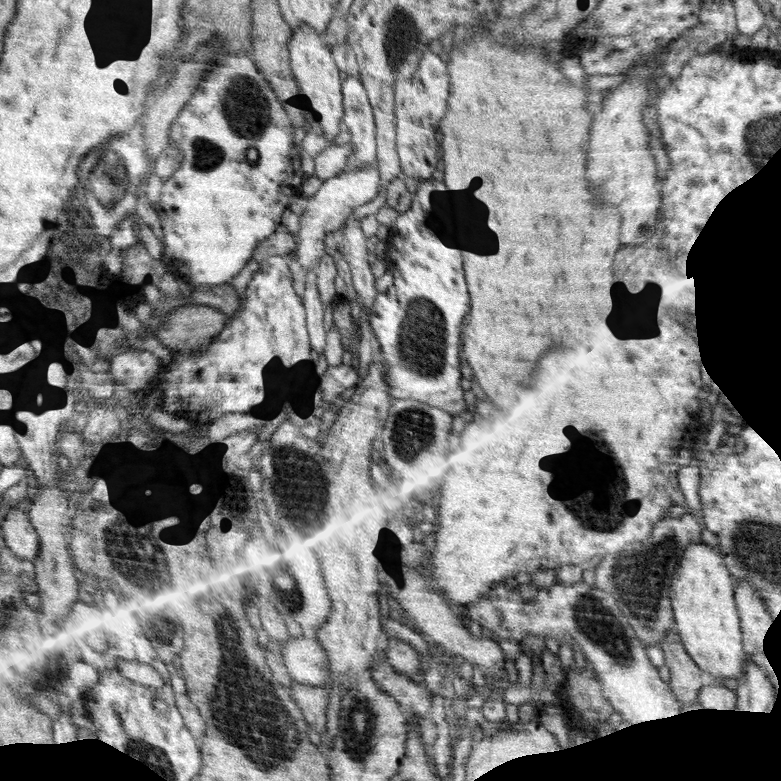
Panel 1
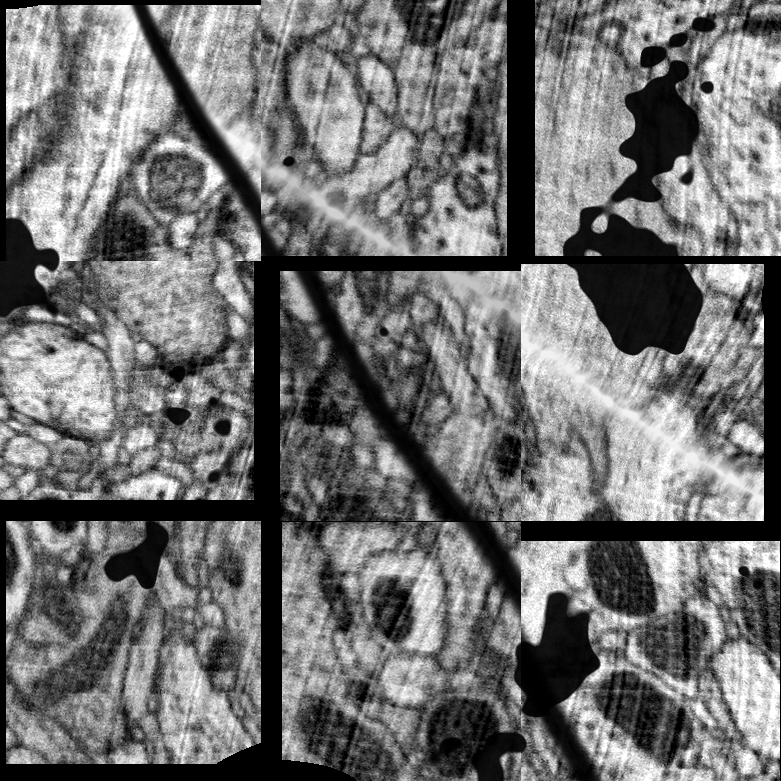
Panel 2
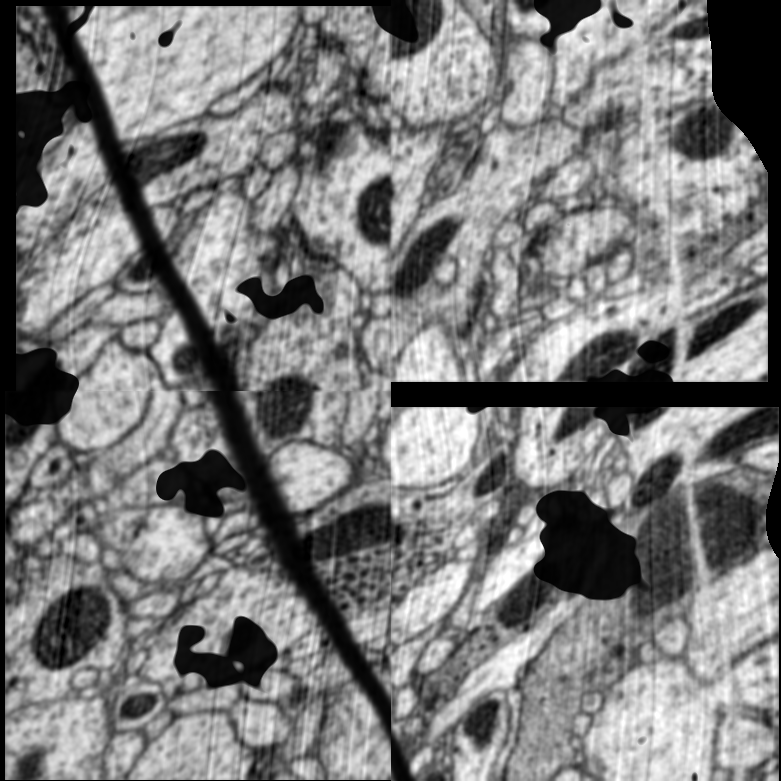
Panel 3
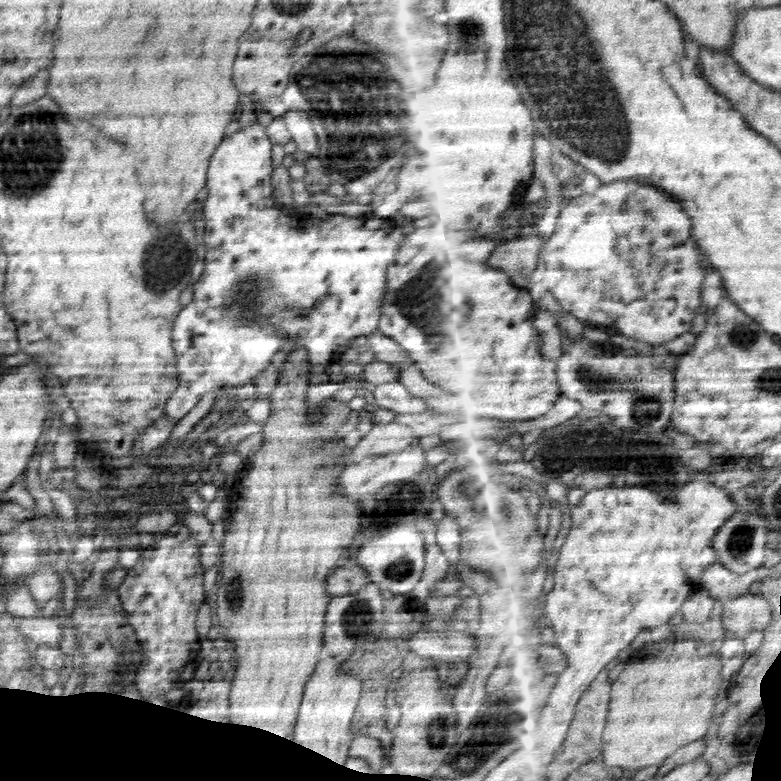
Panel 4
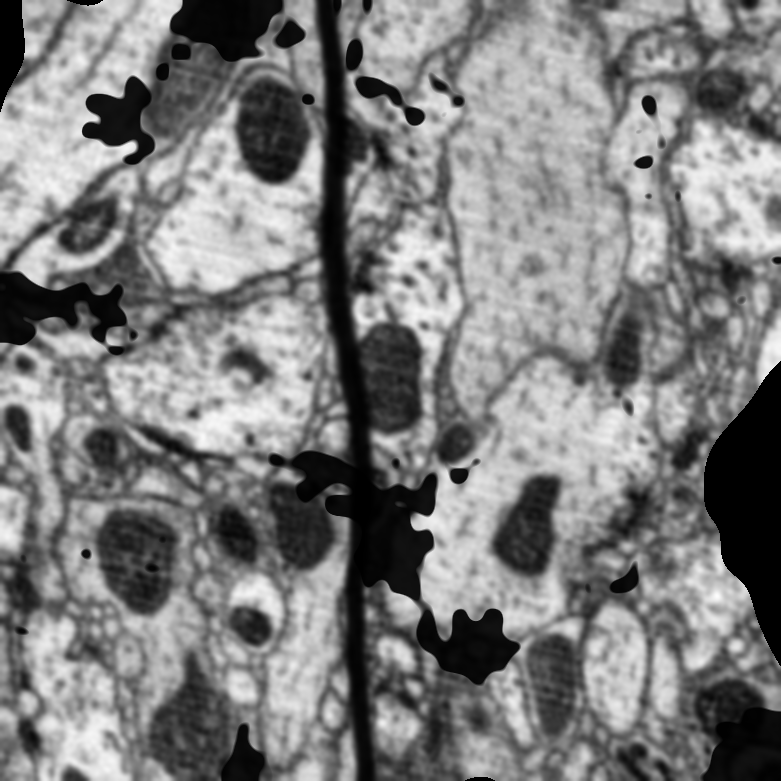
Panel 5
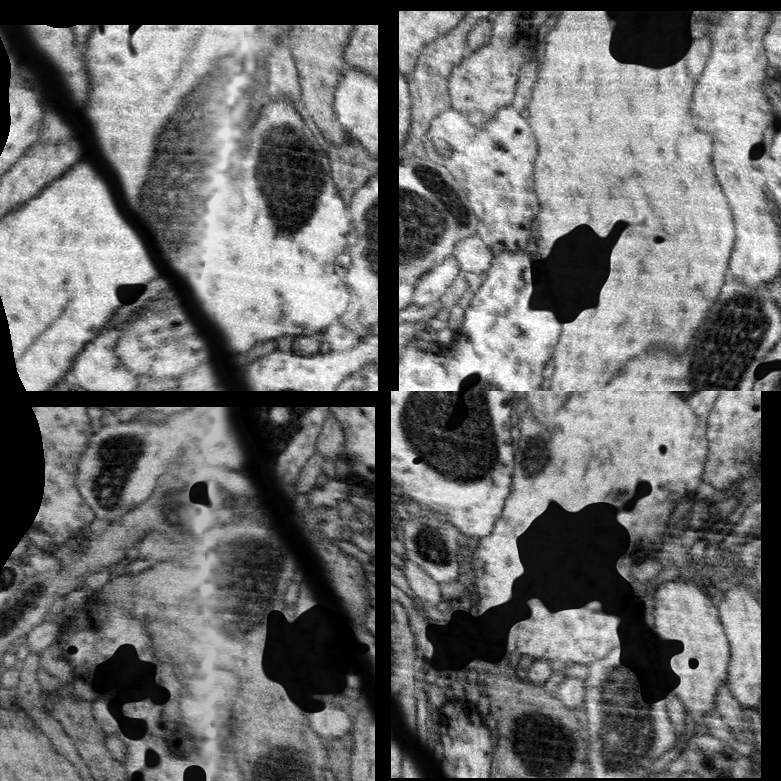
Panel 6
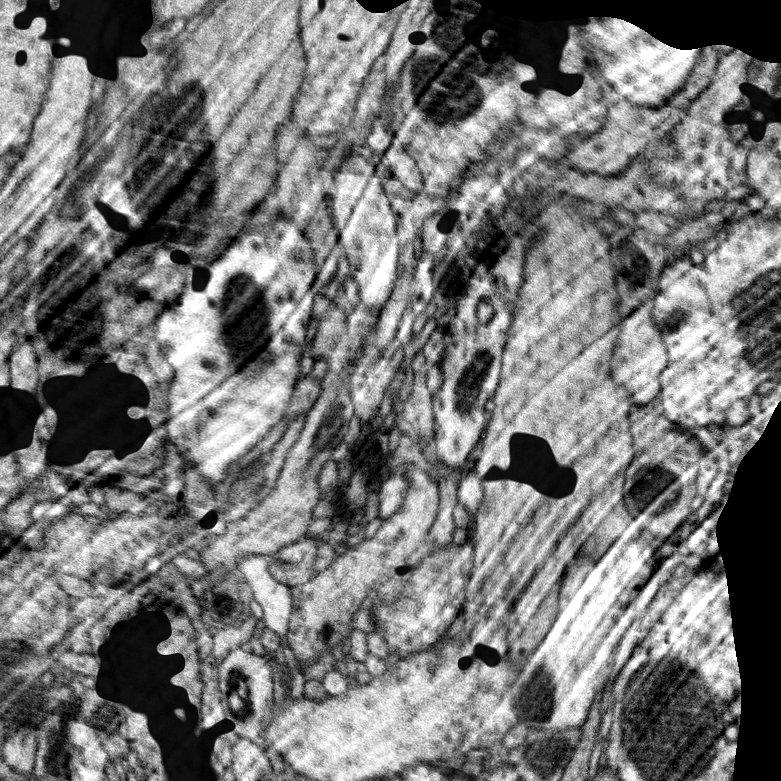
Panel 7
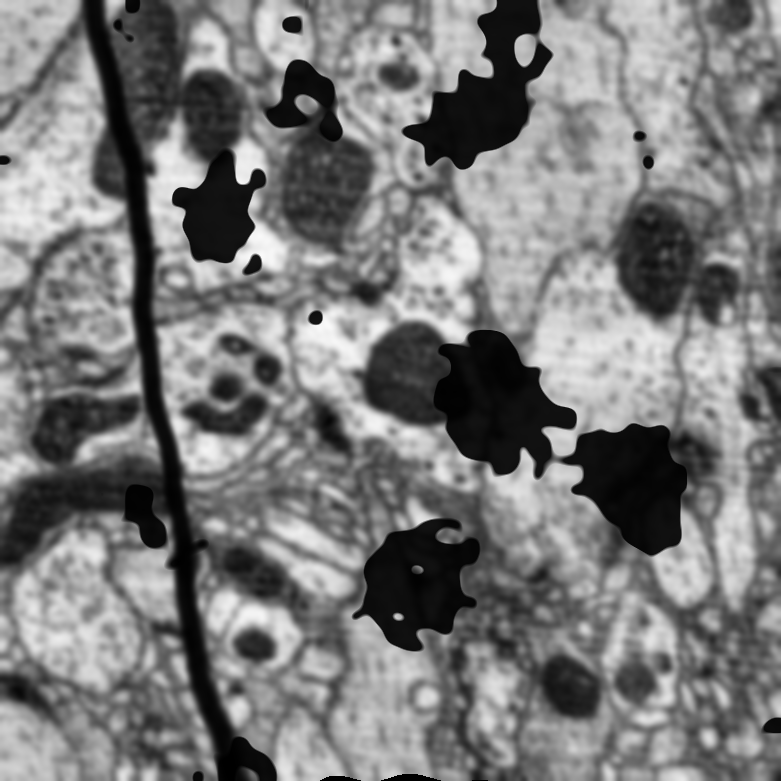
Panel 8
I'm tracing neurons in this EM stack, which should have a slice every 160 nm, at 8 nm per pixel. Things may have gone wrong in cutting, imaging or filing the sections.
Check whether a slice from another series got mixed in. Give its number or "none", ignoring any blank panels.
3

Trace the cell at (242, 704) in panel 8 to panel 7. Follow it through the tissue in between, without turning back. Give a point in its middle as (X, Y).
(249, 763)

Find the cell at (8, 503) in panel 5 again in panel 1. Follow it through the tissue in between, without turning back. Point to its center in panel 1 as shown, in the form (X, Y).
(22, 536)

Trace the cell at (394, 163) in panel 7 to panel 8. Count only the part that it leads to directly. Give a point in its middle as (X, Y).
(331, 168)

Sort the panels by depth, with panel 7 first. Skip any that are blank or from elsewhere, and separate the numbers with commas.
7, 2, 1, 5, 6, 8, 4

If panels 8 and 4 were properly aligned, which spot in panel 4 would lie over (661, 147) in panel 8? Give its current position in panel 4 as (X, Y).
(27, 57)

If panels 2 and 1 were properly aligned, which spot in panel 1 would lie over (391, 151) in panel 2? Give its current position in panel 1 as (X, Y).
(371, 170)

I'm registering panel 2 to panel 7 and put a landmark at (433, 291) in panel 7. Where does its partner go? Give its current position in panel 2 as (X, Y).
(411, 183)

